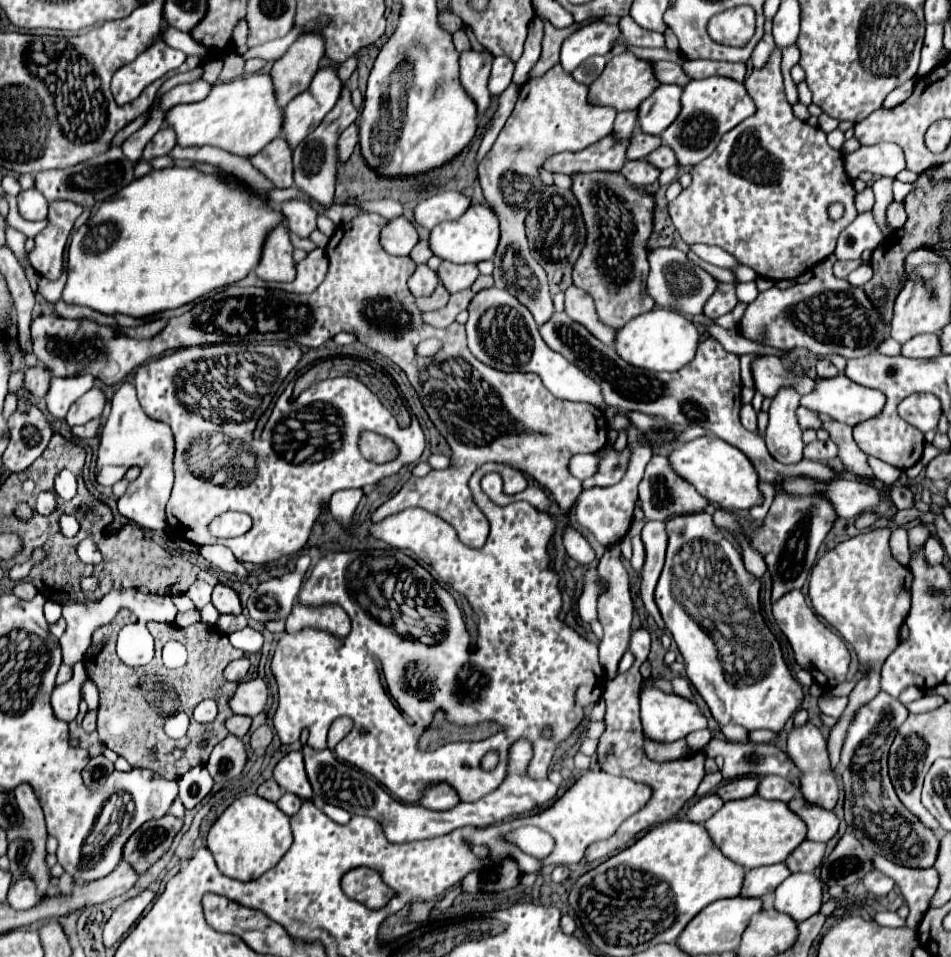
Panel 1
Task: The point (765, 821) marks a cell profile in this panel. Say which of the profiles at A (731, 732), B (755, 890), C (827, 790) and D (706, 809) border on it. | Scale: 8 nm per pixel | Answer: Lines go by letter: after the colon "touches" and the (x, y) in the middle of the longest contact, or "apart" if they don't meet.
A: apart
B: touches (765, 865)
C: apart
D: touches (713, 813)

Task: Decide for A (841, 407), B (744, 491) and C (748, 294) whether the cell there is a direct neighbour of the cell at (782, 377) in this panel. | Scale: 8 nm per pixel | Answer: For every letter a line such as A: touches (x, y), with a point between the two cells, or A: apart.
A: touches (812, 392)
B: apart
C: apart

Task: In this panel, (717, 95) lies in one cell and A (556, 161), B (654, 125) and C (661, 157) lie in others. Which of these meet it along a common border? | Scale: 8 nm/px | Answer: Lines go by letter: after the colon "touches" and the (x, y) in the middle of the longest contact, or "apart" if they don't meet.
A: apart
B: touches (676, 114)
C: touches (672, 151)

